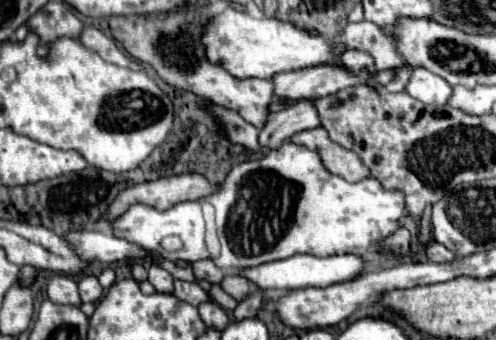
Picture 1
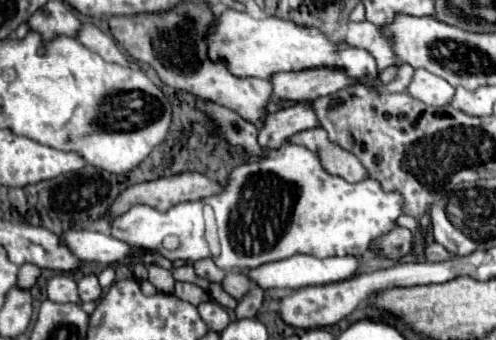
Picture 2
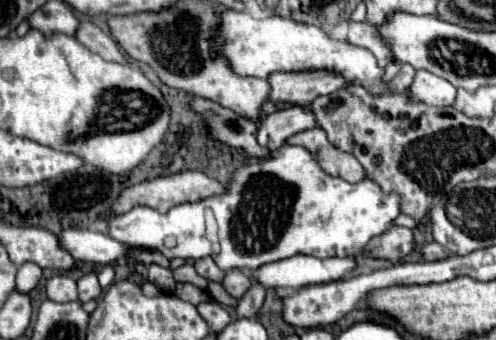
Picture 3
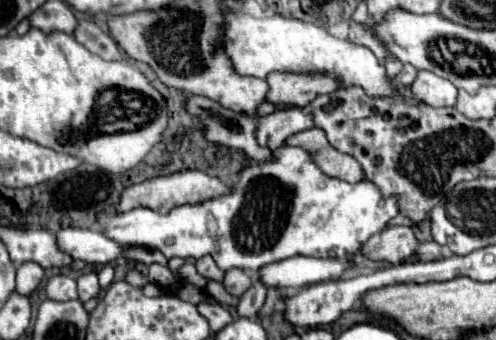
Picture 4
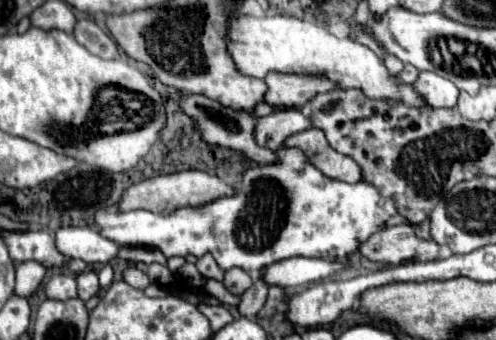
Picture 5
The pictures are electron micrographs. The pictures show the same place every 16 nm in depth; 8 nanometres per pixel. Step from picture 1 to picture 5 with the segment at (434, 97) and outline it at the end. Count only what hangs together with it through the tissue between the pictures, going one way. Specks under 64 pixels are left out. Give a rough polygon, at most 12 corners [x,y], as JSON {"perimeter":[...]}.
{"perimeter":[[420,72],[416,94],[434,108],[456,104],[458,88],[434,72]]}

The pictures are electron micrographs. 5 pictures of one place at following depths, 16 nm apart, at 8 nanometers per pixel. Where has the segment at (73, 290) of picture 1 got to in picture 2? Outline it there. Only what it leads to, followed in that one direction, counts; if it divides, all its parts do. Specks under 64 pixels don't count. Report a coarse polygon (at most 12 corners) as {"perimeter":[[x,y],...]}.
{"perimeter":[[54,276],[48,298],[58,304],[80,304],[72,276]]}

